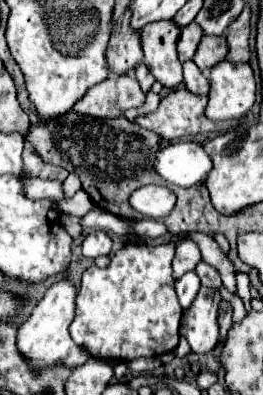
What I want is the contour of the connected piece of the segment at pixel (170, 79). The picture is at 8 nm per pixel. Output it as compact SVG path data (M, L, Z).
M158 20L142 28L144 64L164 88L174 88L182 82L182 64L176 54L176 42L180 36L174 20Z

